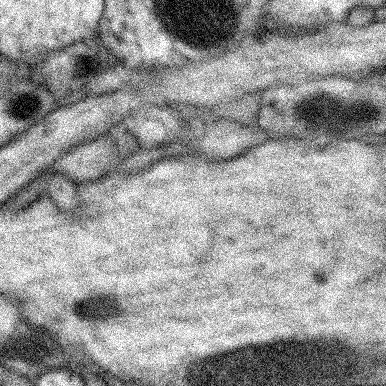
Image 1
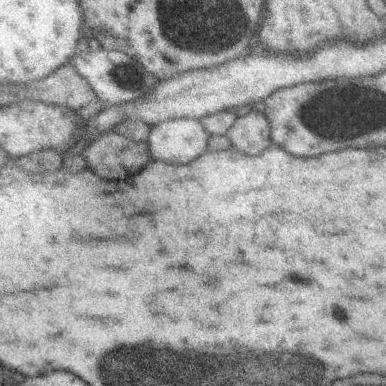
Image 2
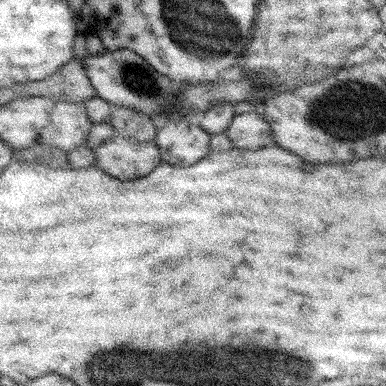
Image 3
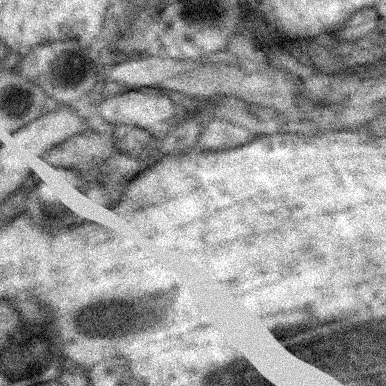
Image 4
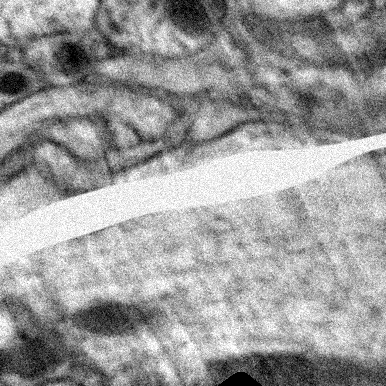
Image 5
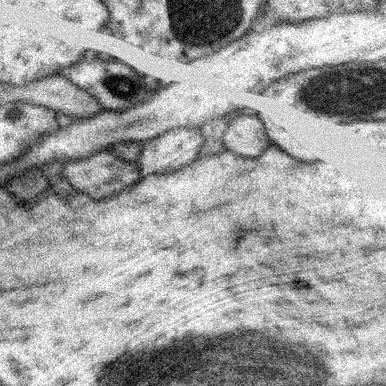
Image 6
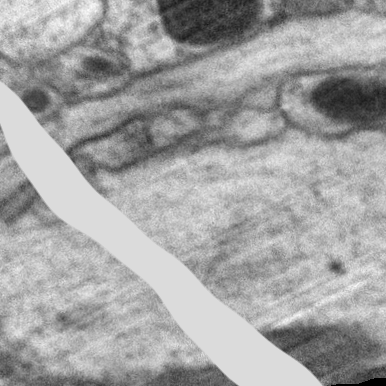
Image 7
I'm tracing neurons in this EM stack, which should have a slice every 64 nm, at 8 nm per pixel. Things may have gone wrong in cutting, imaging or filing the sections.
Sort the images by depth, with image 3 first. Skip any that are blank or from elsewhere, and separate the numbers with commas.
3, 2, 6, 7, 1, 5, 4

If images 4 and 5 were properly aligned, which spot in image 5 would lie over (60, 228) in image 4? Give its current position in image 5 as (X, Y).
(55, 193)

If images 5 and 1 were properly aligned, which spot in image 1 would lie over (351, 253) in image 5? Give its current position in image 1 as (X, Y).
(341, 223)

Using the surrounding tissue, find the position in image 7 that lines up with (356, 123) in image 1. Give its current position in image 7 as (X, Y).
(378, 110)

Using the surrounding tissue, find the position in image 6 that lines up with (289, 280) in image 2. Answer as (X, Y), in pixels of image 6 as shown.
(280, 279)

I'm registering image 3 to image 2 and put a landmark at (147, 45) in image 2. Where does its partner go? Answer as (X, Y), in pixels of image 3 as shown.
(149, 42)

